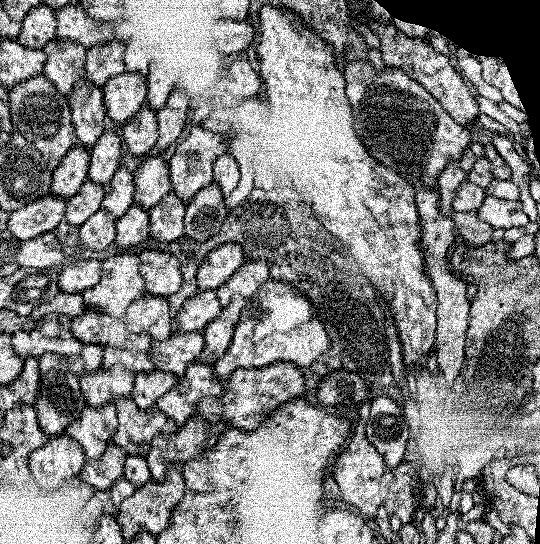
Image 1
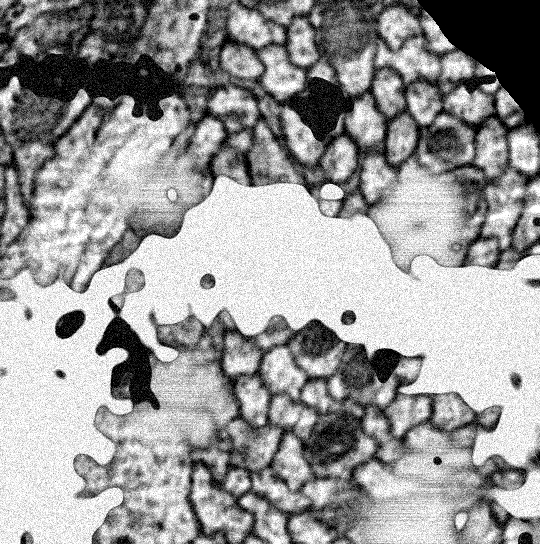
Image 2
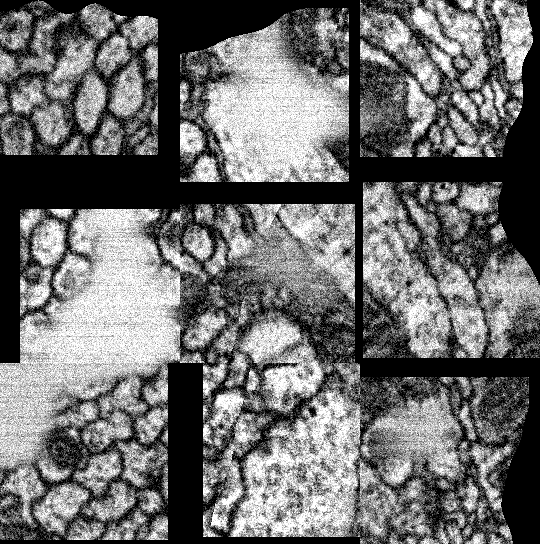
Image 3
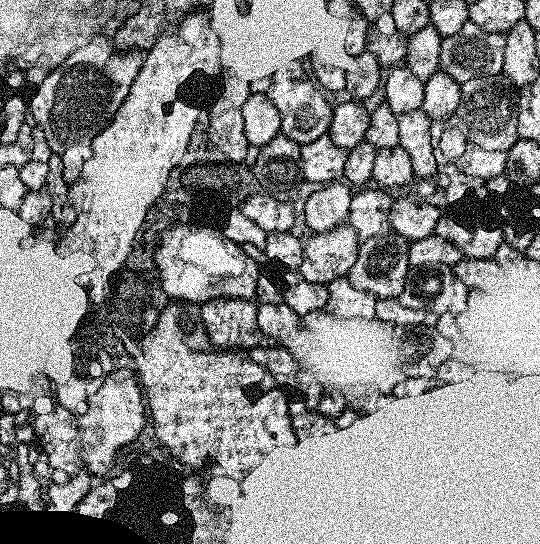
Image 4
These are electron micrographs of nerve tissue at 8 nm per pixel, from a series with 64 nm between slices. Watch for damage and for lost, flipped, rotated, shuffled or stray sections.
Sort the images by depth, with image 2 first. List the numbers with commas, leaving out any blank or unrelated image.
2, 4, 3, 1

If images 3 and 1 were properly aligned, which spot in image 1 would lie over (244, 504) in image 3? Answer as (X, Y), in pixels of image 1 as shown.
(178, 506)

